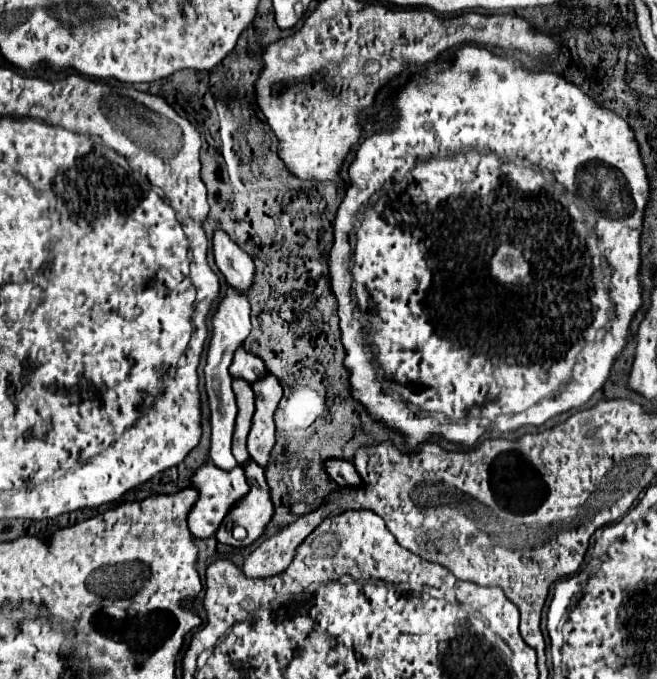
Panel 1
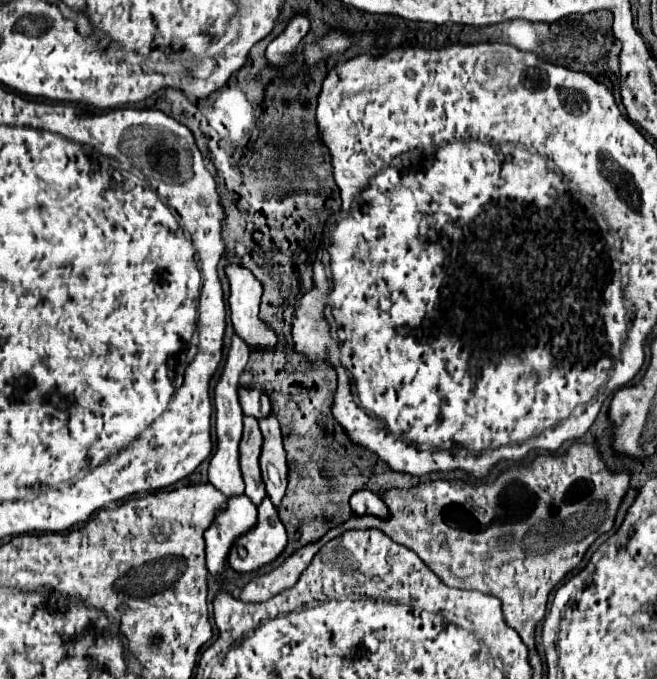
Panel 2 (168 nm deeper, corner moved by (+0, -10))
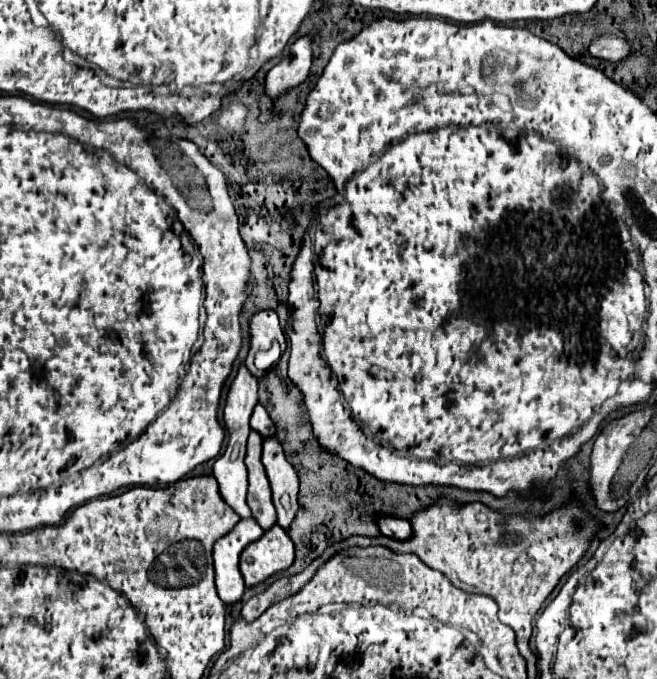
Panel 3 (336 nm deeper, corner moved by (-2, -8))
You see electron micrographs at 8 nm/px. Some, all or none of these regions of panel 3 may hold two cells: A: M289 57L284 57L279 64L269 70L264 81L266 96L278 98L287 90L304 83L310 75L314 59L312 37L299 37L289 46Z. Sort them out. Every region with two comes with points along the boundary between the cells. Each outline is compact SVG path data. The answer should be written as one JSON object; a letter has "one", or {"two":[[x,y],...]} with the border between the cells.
{"A":"one"}

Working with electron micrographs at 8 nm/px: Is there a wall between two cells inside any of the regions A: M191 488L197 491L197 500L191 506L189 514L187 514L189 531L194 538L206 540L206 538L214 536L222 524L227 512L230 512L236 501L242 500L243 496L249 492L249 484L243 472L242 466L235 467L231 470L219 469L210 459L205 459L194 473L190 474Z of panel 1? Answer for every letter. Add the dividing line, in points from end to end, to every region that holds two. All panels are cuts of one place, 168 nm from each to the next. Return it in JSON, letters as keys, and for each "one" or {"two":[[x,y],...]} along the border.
{"A":"one"}

